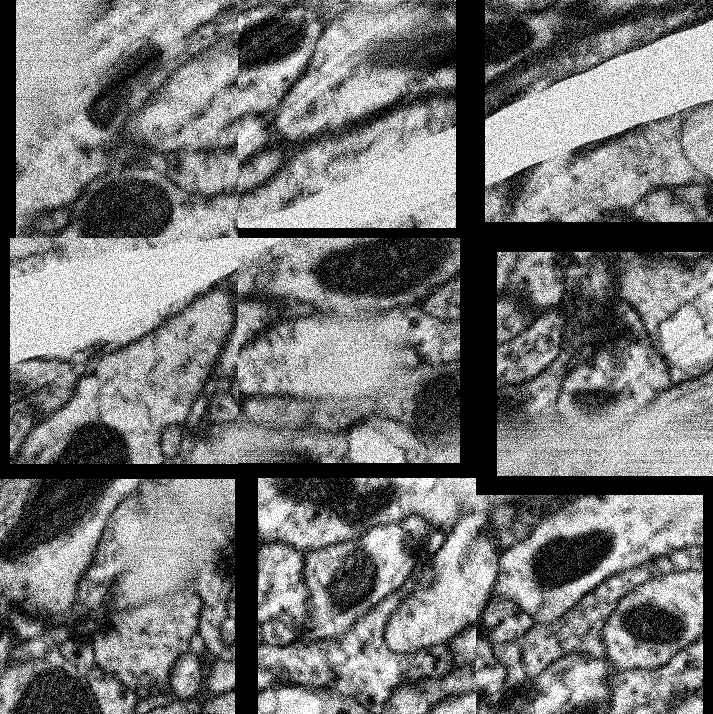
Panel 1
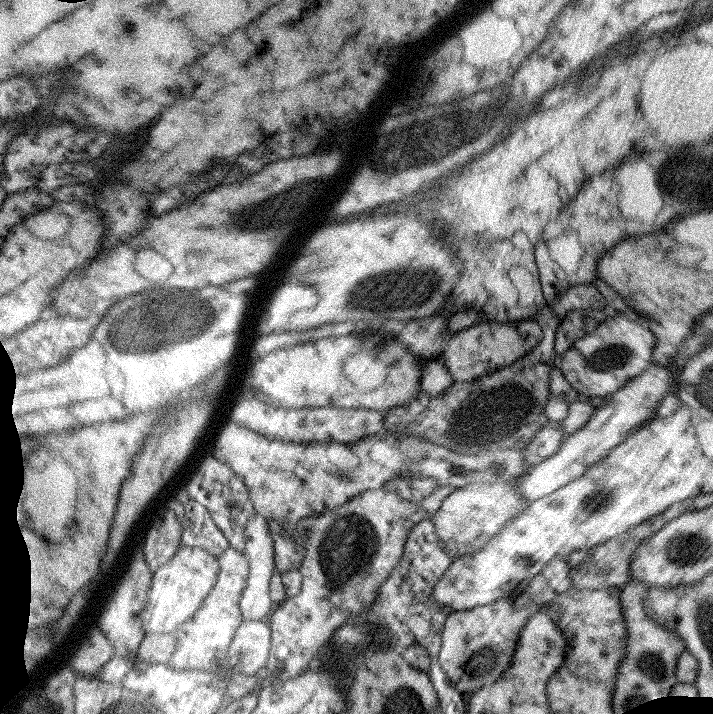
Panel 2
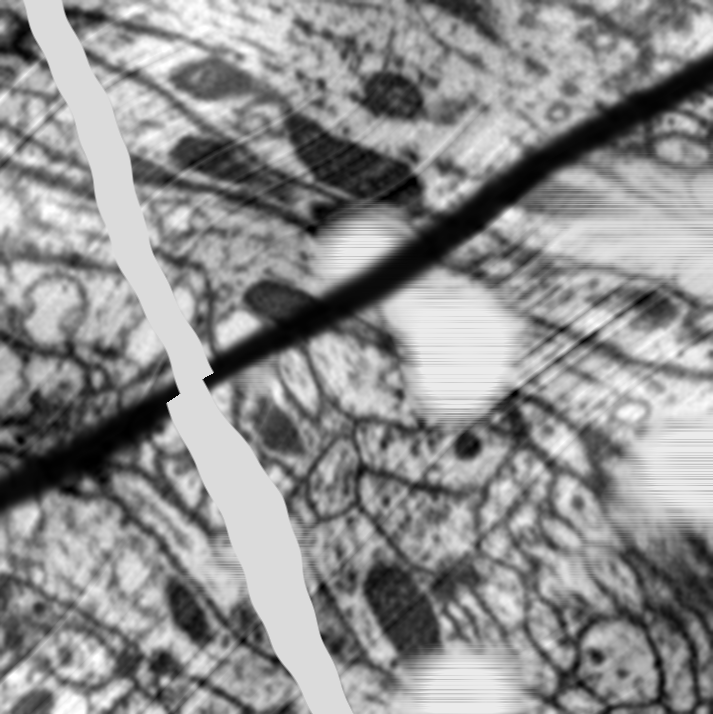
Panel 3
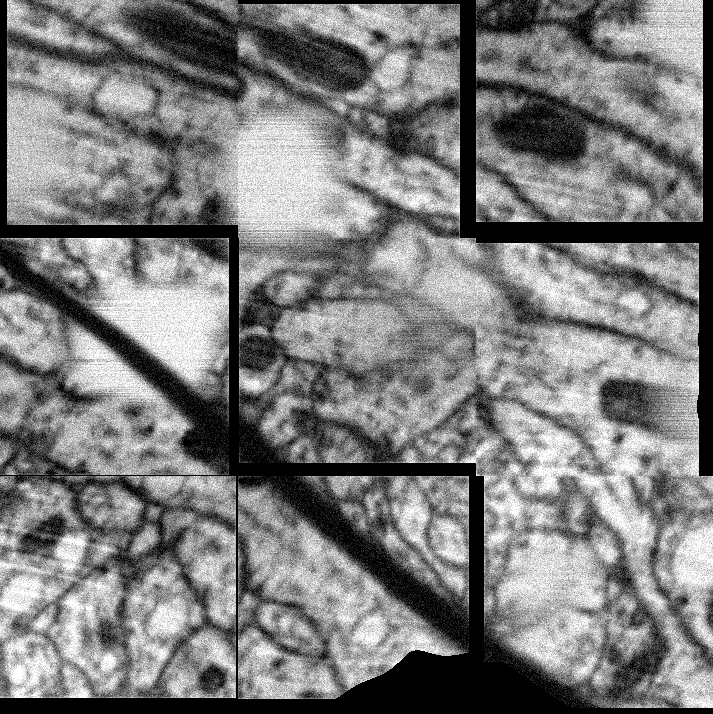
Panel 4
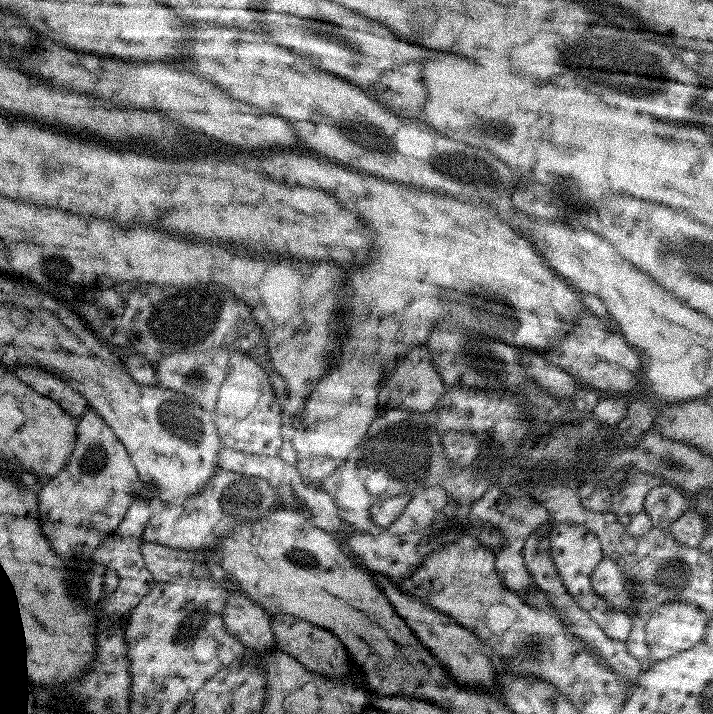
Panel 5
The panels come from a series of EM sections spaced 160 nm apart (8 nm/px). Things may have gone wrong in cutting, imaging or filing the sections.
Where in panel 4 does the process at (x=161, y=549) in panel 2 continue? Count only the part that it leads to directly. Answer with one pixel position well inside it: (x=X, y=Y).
(x=542, y=482)

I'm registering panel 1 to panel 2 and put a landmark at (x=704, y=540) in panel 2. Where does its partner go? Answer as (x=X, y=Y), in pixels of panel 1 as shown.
(x=654, y=619)

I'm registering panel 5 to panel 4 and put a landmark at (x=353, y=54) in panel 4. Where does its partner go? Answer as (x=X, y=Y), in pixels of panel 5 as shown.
(x=496, y=113)

